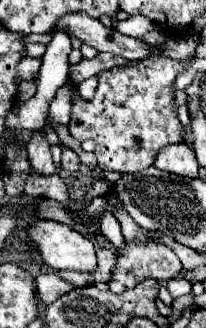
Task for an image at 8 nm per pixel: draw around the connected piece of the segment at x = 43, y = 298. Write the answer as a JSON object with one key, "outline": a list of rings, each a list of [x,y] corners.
{"outline":[[[41,273],[36,278],[37,297],[45,305],[57,301],[61,295],[65,295],[65,293],[69,293],[73,289],[69,283],[65,283],[63,279],[59,279],[55,273]]]}

